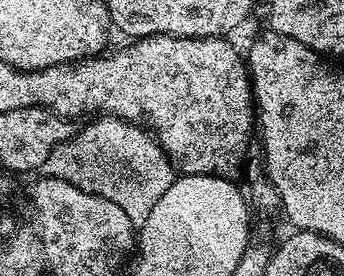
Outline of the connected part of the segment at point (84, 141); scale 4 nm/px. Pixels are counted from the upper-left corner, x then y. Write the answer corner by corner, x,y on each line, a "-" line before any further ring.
108,115
94,121
97,122
86,129
78,128
69,140
59,143
47,155
44,176
63,179
87,193
98,193
103,199
111,199
111,203
119,203
133,226
140,227
151,215
151,207
163,199
163,191
171,187
175,166
148,128

